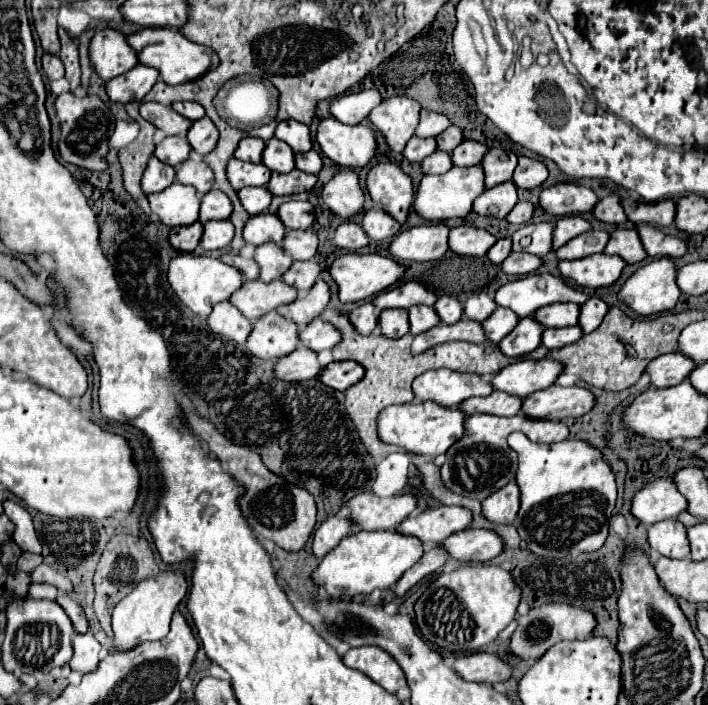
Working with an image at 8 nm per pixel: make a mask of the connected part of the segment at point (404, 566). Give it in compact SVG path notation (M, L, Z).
M356 532L342 542L320 560L316 570L312 572L312 582L318 588L324 588L330 598L358 598L368 596L372 590L386 590L398 582L398 578L408 570L408 566L416 564L424 554L422 542L410 536L402 536L398 532Z

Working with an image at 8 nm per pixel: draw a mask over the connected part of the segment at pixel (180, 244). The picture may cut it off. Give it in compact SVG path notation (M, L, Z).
M194 222L192 226L176 226L176 228L170 228L170 234L168 234L168 242L180 250L180 252L194 252L196 246L200 244L200 238L202 238L202 224L200 222Z

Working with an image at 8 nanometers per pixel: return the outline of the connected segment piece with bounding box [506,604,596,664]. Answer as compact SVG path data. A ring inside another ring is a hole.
M544 604L540 608L530 610L526 616L518 618L518 626L510 638L510 644L506 646L506 652L534 664L544 656L544 652L562 642L562 640L584 640L596 626L596 618L582 608L568 606L568 604Z

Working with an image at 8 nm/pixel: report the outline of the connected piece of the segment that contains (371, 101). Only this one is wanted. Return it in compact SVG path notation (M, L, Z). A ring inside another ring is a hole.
M362 90L338 96L330 102L330 114L344 124L360 124L370 110L380 102L380 94L376 90Z

